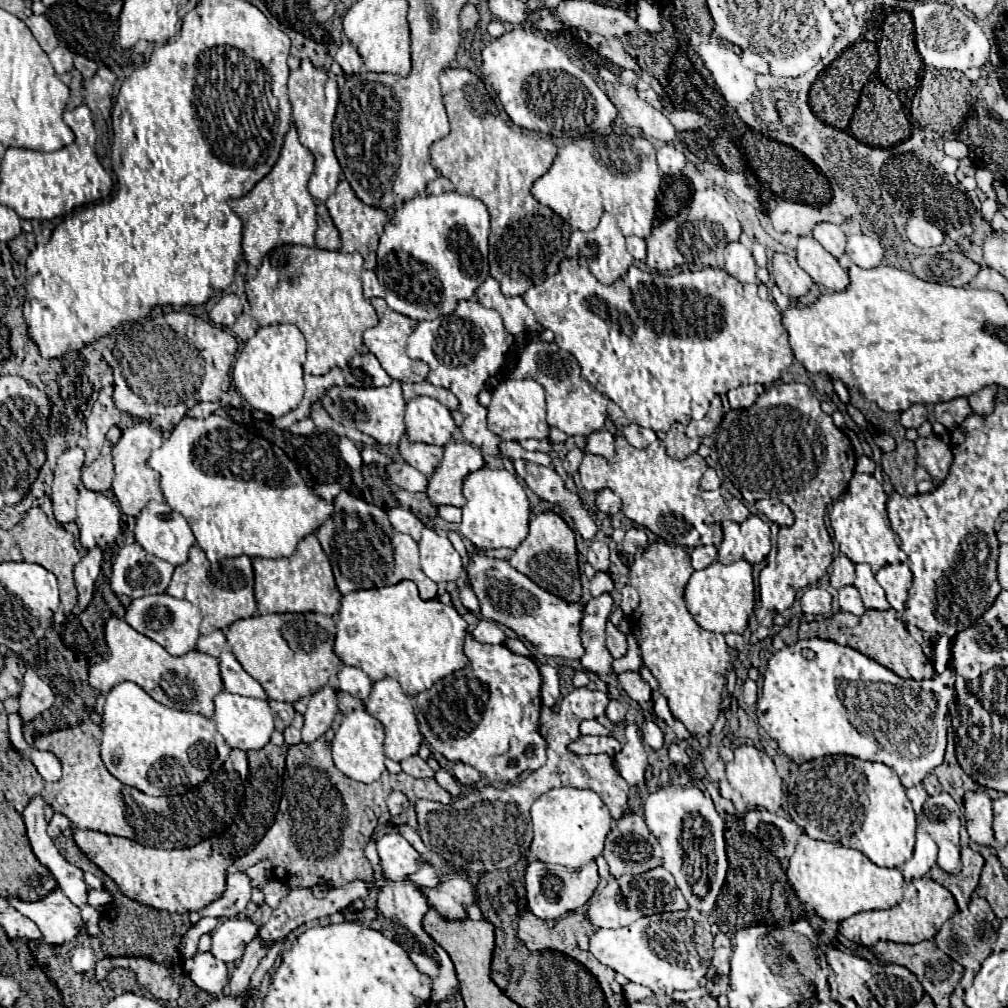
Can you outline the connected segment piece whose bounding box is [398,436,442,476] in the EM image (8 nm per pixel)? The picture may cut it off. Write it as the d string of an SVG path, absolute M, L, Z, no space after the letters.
M406 436L402 438L398 452L410 466L420 470L424 476L430 476L434 472L434 468L438 466L438 462L442 460L442 448L440 446L410 442Z

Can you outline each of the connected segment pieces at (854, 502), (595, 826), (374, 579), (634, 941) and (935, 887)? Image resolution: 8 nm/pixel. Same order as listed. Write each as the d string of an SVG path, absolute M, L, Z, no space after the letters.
M872 474L852 476L848 490L834 502L829 511L829 519L834 530L834 540L840 544L840 552L846 554L854 564L866 562L870 564L872 572L878 572L886 564L907 560L906 554L900 548L900 536L892 530L886 514L886 492Z
M554 788L532 804L530 814L534 828L534 840L530 846L532 858L546 864L562 864L570 872L580 870L586 862L602 854L604 838L612 828L612 816L606 804L592 790Z
M342 490L334 500L332 516L324 520L316 536L330 558L340 594L360 588L382 588L400 580L414 580L422 600L436 598L436 584L422 572L418 564L418 544L410 536L398 534L392 528L386 510Z
M682 910L644 916L626 928L596 930L590 938L590 952L630 982L642 984L654 994L672 996L678 990L698 986L710 966L714 946L708 918L698 910Z
M920 878L906 886L904 900L896 908L858 912L840 922L840 932L848 940L860 942L868 948L874 946L878 940L890 940L890 942L900 942L900 944L918 944L922 940L934 940L940 926L954 912L960 912L954 896L944 886L934 882L932 878Z

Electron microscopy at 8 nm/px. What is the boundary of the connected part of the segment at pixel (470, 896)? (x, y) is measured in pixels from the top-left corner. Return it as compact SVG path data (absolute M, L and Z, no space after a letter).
M452 874L448 878L442 878L440 888L422 888L422 890L430 906L436 908L448 920L466 918L464 906L476 900L470 882L462 874Z

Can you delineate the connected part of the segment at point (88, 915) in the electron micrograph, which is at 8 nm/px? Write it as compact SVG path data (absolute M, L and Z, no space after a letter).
M88 904L82 906L82 920L84 920L84 928L82 932L86 932L88 936L96 936L100 932L100 912Z

